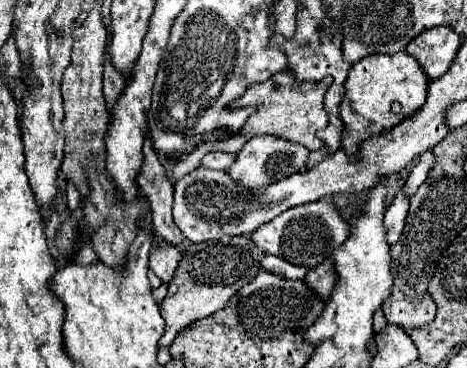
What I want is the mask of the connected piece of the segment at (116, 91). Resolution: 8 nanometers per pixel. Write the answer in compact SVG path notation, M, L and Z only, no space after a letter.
M106 54L106 62L104 62L104 98L106 98L106 104L108 104L108 112L118 102L118 98L124 90L124 84L126 84L126 78L120 72L116 74L116 70L110 64L110 58Z

